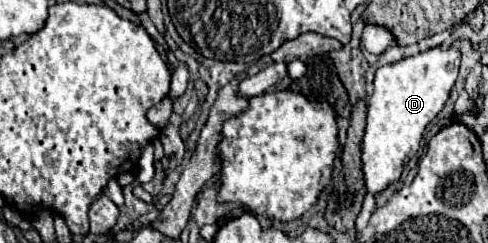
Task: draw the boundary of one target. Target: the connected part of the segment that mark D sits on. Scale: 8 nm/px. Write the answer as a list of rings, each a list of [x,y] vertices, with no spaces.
[[[439,45],[377,69],[367,109],[367,129],[361,143],[367,193],[379,193],[389,183],[395,183],[409,159],[415,157],[427,123],[437,117],[449,99],[451,87],[457,81],[459,61],[461,51],[457,47]]]

